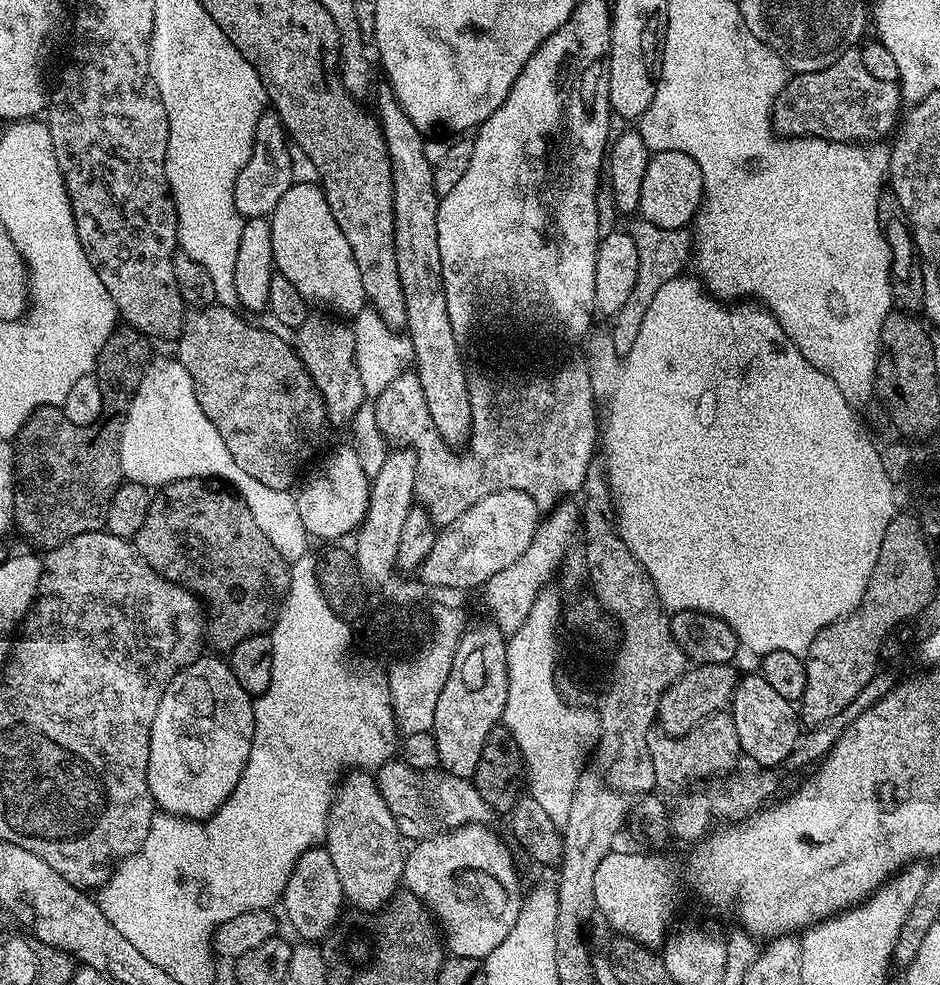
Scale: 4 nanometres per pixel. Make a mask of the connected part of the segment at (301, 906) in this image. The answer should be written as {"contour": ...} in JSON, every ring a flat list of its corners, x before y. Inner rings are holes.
{"contour":[[317,846,300,855,284,887,283,904,284,912,301,941,320,942,332,931,345,911,346,901,342,882,338,882,338,870,334,870,334,861,327,847]]}

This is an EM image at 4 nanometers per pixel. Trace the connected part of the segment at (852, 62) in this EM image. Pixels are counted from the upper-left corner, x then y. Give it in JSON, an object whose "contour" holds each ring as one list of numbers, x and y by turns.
{"contour":[[859,47,848,48,822,70,789,75,776,95,772,124,785,132,809,132,838,144,880,142,888,131,889,135,902,116,902,93,897,81,882,81,868,73,860,51]]}

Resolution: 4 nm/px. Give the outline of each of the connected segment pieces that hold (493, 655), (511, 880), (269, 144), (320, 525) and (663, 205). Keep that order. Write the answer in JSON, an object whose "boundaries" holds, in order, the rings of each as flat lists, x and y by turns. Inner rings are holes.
{"boundaries":[[[493,622,476,624,464,629,453,654,453,664,447,667,447,676,440,685,438,702,431,728,432,737,438,742,440,768,463,780,471,780,478,770,478,758,482,758,482,746,486,746,486,734,501,723,507,694,507,639]],[[467,824,449,832,440,832,436,836,413,843,404,857,403,887,414,893,429,911,436,911,444,919,445,928,451,933,447,939,451,940,456,952,478,961,487,958,492,952,492,946,508,932,516,909,522,902,520,880,516,877,512,856,490,829,491,827,483,824]],[[265,111,256,123,250,158,246,166,242,166,240,177,236,179,234,206,240,216,247,219,271,217,278,206,278,198,282,198,282,194,286,194,286,190,294,182,292,156,288,153,288,148,290,149,290,141,275,111]],[[351,443,340,444,333,452,323,453,324,461,303,477,299,485,300,492,295,493,298,515,302,517,302,526,306,526,309,537,316,536,320,542,336,542,339,536,351,537,364,521,368,509,368,490,370,479,362,470,359,456]],[[666,150,665,152,653,152,649,155,646,174,642,178,642,198,638,209,643,219,654,222,654,226,663,228,688,228,696,219,704,198,704,181,700,178,698,162,690,158,690,154,678,150]]]}

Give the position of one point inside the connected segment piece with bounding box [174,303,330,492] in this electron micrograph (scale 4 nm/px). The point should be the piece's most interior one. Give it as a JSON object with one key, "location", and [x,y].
{"location":[250,383]}

